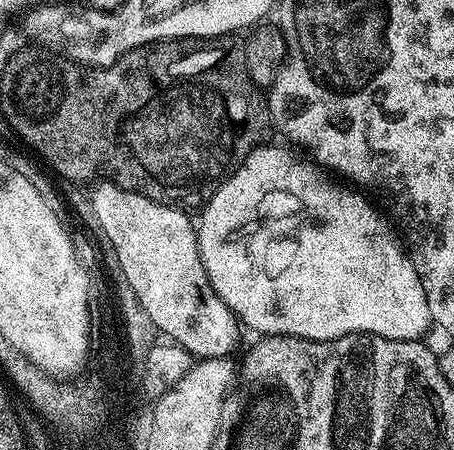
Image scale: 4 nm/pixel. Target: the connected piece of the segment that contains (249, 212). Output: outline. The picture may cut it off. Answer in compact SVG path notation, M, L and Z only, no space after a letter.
M263 145L256 148L242 162L242 166L222 182L217 193L201 208L200 214L202 216L196 219L198 248L200 249L202 264L208 273L208 281L220 297L220 301L238 318L239 324L243 328L251 327L252 330L259 331L257 334L262 337L291 335L301 339L321 341L324 339L339 339L345 335L379 335L385 339L421 340L423 338L422 334L428 329L431 330L432 327L428 297L424 297L424 285L420 285L420 277L414 268L414 262L411 261L409 254L404 250L403 244L399 240L399 244L394 240L394 235L390 232L391 224L385 218L382 220L378 216L379 208L369 198L366 200L362 196L365 194L335 181L323 168L313 162L307 161L305 158L302 158L303 160L297 159L292 152L285 151L282 147L270 146Z

